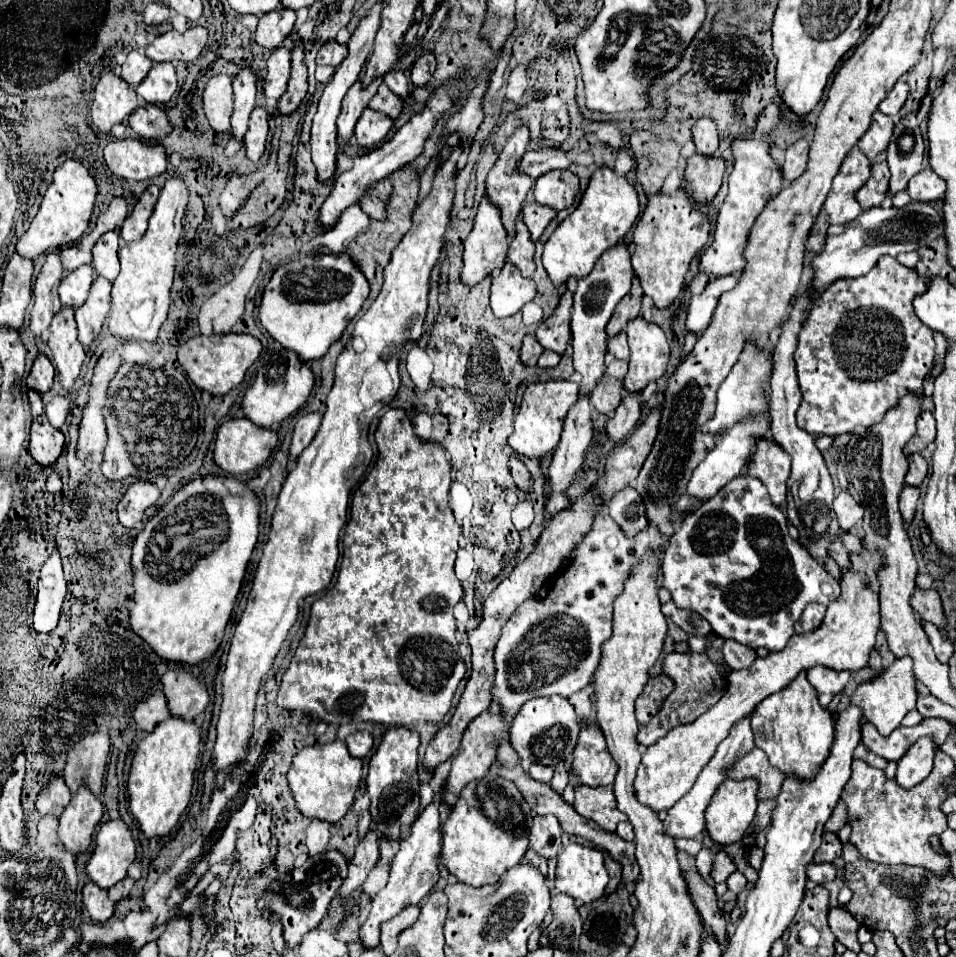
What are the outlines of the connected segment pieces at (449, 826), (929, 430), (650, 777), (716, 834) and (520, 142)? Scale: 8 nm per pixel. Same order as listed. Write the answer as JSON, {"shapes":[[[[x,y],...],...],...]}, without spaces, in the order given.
{"shapes":[[[[484,776],[462,788],[458,802],[442,824],[440,860],[460,882],[470,886],[496,884],[500,876],[518,866],[528,850],[532,826],[532,808],[514,782],[506,778]]],[[[922,412],[918,418],[918,432],[910,438],[910,442],[904,446],[904,454],[922,452],[930,442],[934,442],[936,436],[936,424],[932,412]]],[[[862,540],[860,554],[850,554],[850,568],[840,572],[842,594],[838,600],[828,604],[824,622],[816,632],[808,636],[794,634],[784,650],[770,652],[766,658],[756,658],[756,664],[744,672],[732,672],[728,678],[728,688],[724,696],[702,716],[690,724],[672,728],[664,738],[648,746],[636,772],[634,788],[638,800],[654,812],[668,812],[680,796],[692,790],[702,768],[716,754],[718,744],[730,734],[732,726],[750,716],[766,696],[786,688],[800,670],[810,670],[812,666],[828,666],[834,670],[862,670],[868,666],[870,650],[876,644],[876,634],[880,630],[880,580],[878,572],[884,568],[884,556],[876,550],[868,550]]],[[[726,778],[718,786],[710,806],[706,808],[706,830],[716,844],[728,846],[728,844],[734,844],[734,842],[742,840],[742,836],[748,830],[748,826],[752,824],[756,808],[758,808],[758,798],[756,798],[758,796],[758,786],[760,786],[760,782],[752,780],[752,778],[744,778],[744,780]]],[[[518,128],[518,132],[514,132],[514,136],[508,138],[508,142],[506,142],[500,158],[496,160],[494,168],[490,170],[490,174],[486,178],[486,194],[488,194],[488,200],[500,210],[502,224],[504,224],[510,240],[516,236],[516,218],[518,218],[520,208],[522,208],[522,204],[526,200],[526,194],[528,194],[530,186],[532,186],[532,180],[528,176],[520,176],[516,172],[516,160],[520,160],[520,156],[526,152],[528,142],[530,142],[528,128]]]]}

